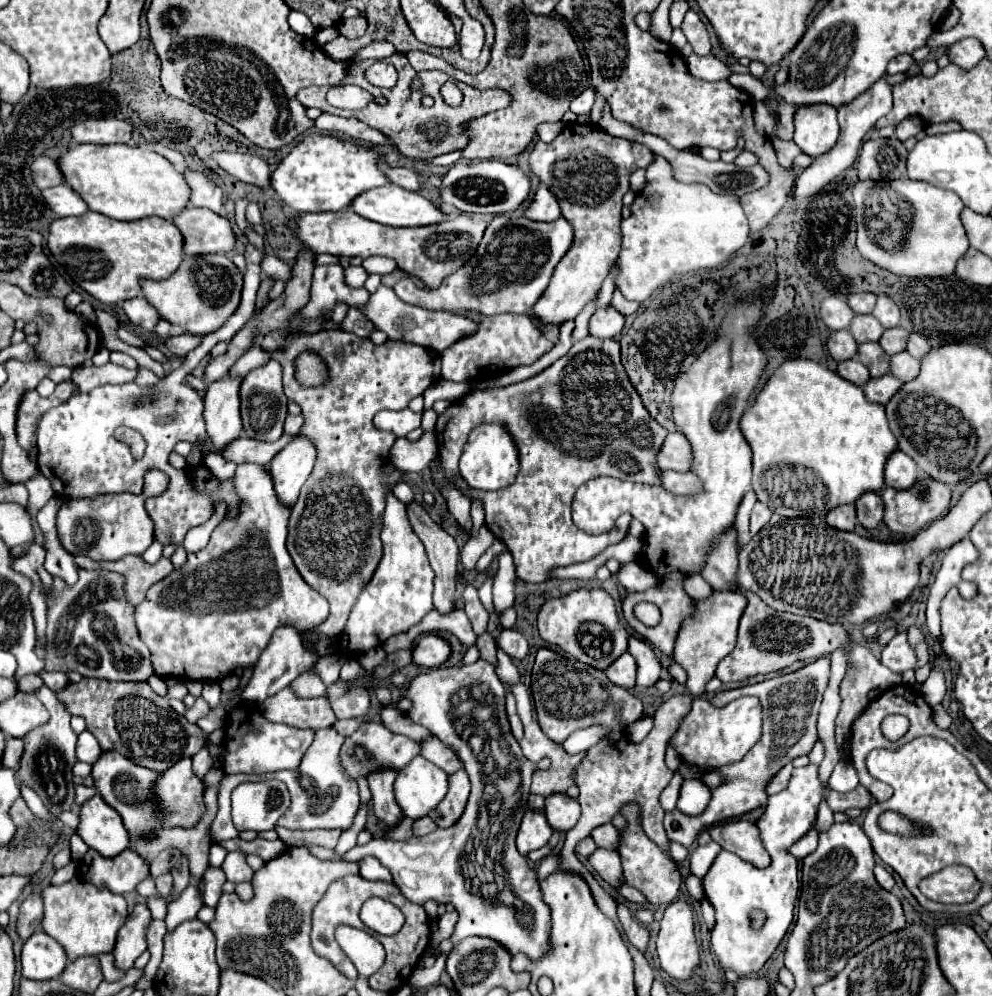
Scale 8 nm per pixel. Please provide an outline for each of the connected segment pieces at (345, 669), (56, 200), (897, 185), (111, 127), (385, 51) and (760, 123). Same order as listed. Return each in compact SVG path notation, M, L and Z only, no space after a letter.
M348 658L340 670L340 679L344 681L354 680L359 676L365 676L364 668L353 658Z
M61 184L55 188L43 190L43 198L51 206L51 210L61 218L63 216L81 216L89 210L89 206L83 202L83 198L69 184Z
M893 180L893 182L855 182L855 222L857 222L857 248L869 262L897 274L911 278L943 278L955 272L957 260L969 248L965 228L961 224L961 210L965 204L957 194L935 188L927 182L917 180Z
M101 118L101 120L87 120L73 126L73 140L79 144L127 144L131 140L133 128L125 120L117 118Z
M369 44L369 46L365 46L365 48L353 58L353 62L365 60L365 58L377 58L377 60L383 60L383 58L391 56L393 52L395 52L395 46L393 46L393 44Z
M757 102L753 106L753 110L755 110L755 130L763 136L769 136L775 128L775 118L771 116L771 112L767 110L767 106L763 102Z

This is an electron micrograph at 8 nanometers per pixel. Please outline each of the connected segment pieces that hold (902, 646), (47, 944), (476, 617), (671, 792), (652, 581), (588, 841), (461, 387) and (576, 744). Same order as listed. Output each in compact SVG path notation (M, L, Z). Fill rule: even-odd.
M897 632L893 640L883 648L881 654L881 664L887 666L893 672L905 672L915 666L915 652L907 642L905 632Z
M37 930L21 952L23 976L29 980L53 980L67 966L65 950L43 930Z
M466 585L463 598L465 600L464 610L472 624L473 631L480 636L487 631L489 613L481 603L478 590L473 585Z
M675 772L675 776L671 778L671 782L667 784L667 788L661 792L661 806L665 812L671 812L675 810L675 804L677 804L677 798L679 798L679 788L683 784L683 778L681 774Z
M629 562L621 566L619 582L629 592L645 592L647 588L657 586L655 574L641 562Z
M589 836L589 838L583 838L583 840L577 844L577 848L575 848L575 852L577 852L579 856L583 856L583 858L589 858L595 850L597 850L597 844L593 842L591 836Z
M440 379L436 384L431 385L423 394L424 407L430 409L434 402L440 399L455 401L466 394L471 388L470 381L460 383Z
M591 726L591 728L585 728L585 730L573 732L561 746L563 746L563 750L569 752L569 754L579 754L579 752L589 750L593 744L597 744L605 734L607 734L605 728L601 728L601 726Z

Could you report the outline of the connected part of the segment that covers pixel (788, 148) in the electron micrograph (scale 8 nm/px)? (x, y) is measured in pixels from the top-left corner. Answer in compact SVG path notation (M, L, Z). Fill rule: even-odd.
M773 140L773 148L777 152L777 162L779 166L783 166L785 170L791 170L793 158L797 156L797 146L793 142L781 142L781 140Z

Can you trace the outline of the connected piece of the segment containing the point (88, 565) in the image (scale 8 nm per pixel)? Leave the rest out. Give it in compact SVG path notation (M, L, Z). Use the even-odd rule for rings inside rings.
M79 555L75 557L75 563L79 568L87 570L107 568L121 574L125 578L125 600L131 606L137 606L145 598L145 592L153 586L153 582L163 580L173 570L171 560L167 558L161 558L157 564L147 564L141 556L125 556L119 562L96 562Z

